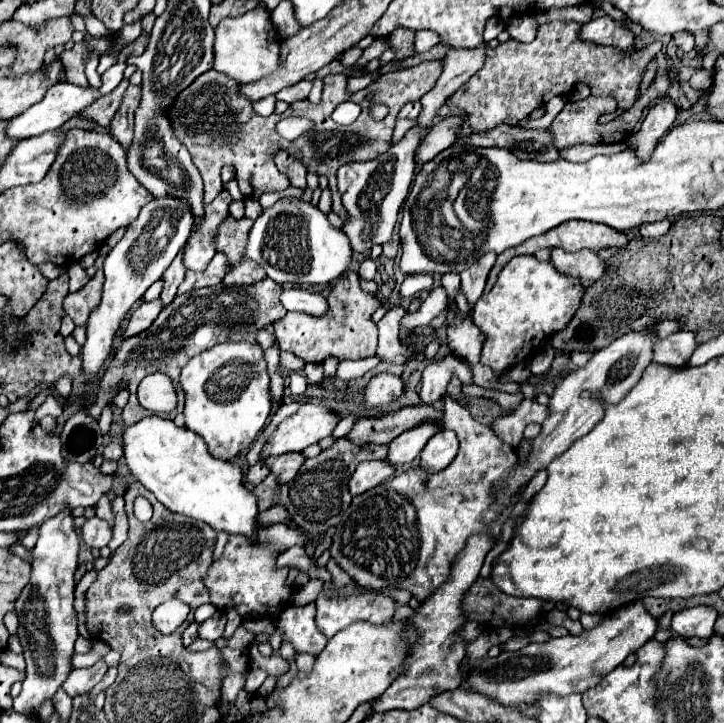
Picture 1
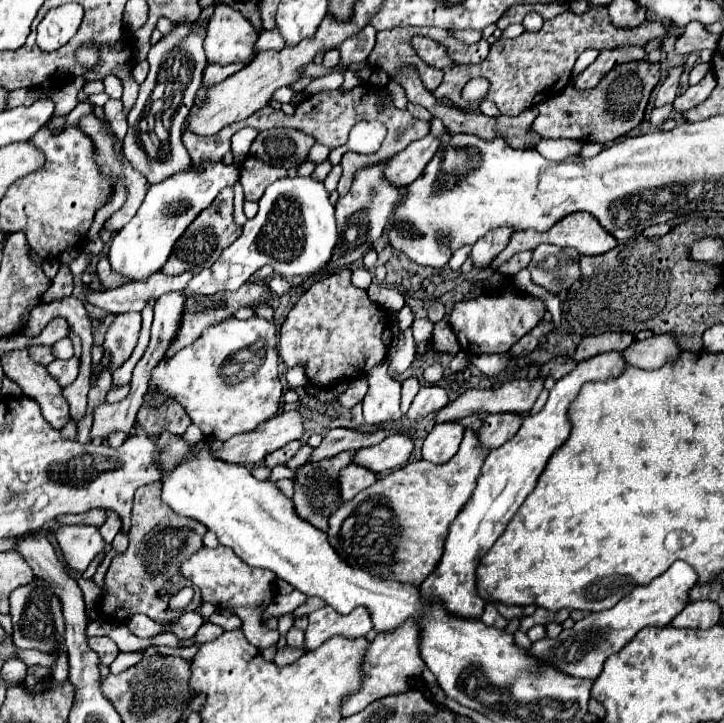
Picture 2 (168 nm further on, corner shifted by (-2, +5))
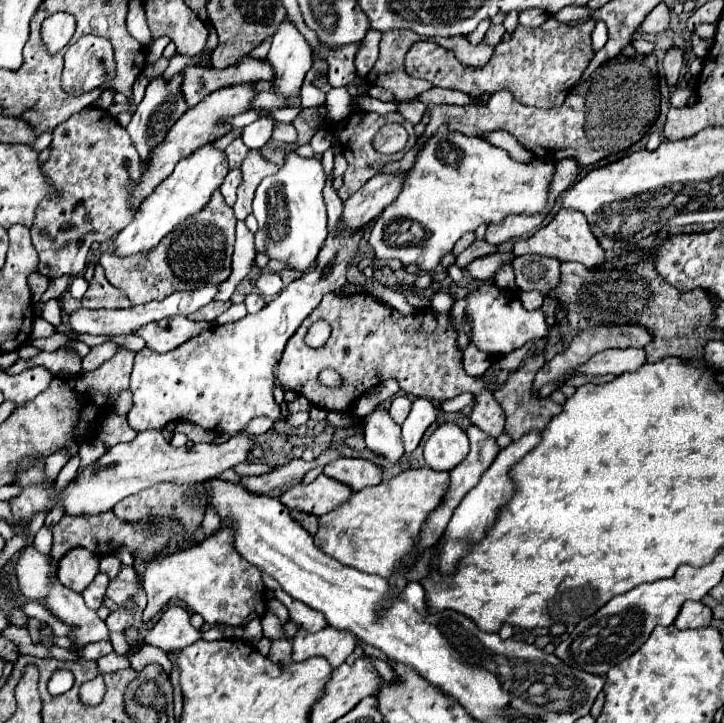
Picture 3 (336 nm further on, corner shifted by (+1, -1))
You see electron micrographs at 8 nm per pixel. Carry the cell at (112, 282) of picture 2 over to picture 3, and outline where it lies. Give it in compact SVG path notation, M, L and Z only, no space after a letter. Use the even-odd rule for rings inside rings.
M215 191L203 211L179 223L179 227L165 235L155 249L131 257L101 253L99 263L105 267L107 279L111 279L117 289L125 291L133 305L161 301L175 291L195 291L205 283L219 285L231 275L235 223L233 209L225 203L221 191Z

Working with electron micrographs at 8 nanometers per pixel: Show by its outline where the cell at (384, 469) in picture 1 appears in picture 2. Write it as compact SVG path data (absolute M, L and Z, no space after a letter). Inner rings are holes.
M348 465L340 473L340 493L342 493L342 499L344 501L352 499L356 493L360 493L366 487L370 487L376 479L378 479L378 475L372 473L370 469L360 467L360 465Z

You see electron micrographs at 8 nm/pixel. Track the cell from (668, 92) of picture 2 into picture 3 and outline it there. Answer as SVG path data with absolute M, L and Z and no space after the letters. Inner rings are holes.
M671 47L667 53L665 53L665 59L663 59L663 67L665 67L665 77L667 77L667 83L673 87L679 79L679 71L683 67L683 51L679 47Z

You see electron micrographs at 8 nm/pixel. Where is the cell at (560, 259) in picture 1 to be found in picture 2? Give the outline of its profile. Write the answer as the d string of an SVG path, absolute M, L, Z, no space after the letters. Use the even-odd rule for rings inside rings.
M538 245L528 271L532 273L532 281L536 285L544 287L552 295L558 295L578 281L578 251L558 245Z

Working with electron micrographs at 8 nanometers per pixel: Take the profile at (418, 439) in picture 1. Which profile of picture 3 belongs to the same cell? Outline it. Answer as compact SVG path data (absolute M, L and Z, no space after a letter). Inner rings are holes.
M341 457L325 465L325 475L339 483L349 485L353 491L361 491L381 481L381 469L377 465L365 459L347 459L347 457Z

